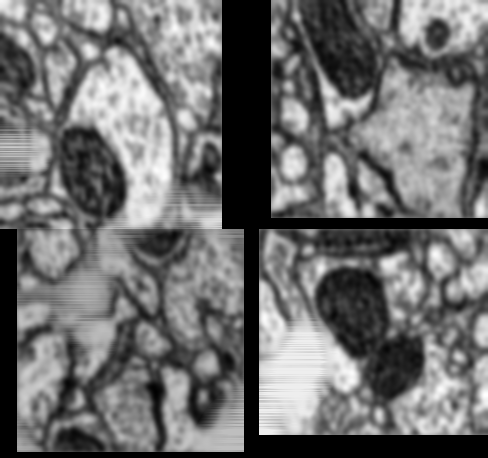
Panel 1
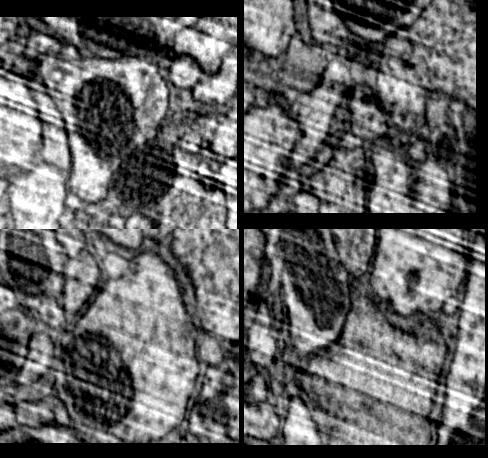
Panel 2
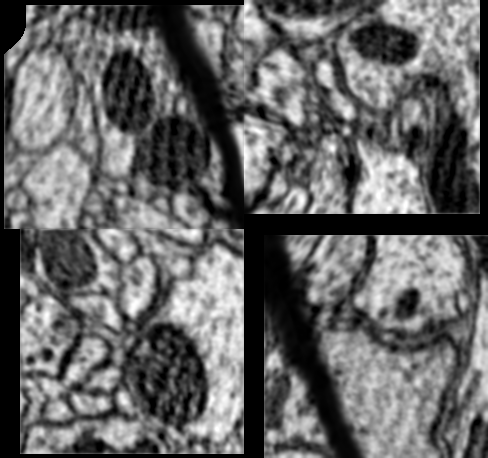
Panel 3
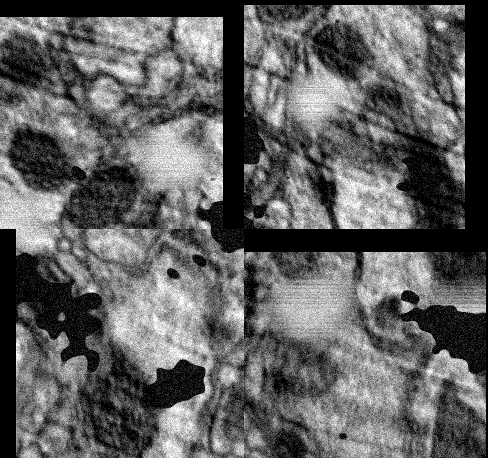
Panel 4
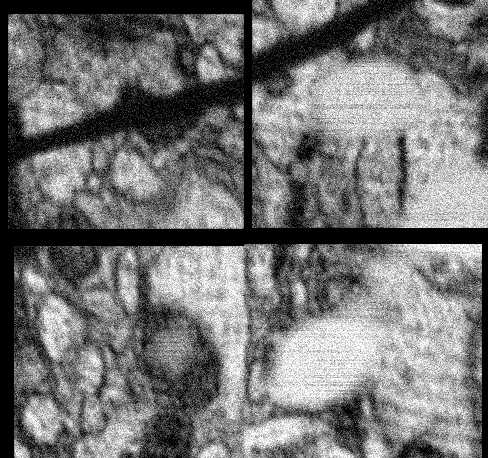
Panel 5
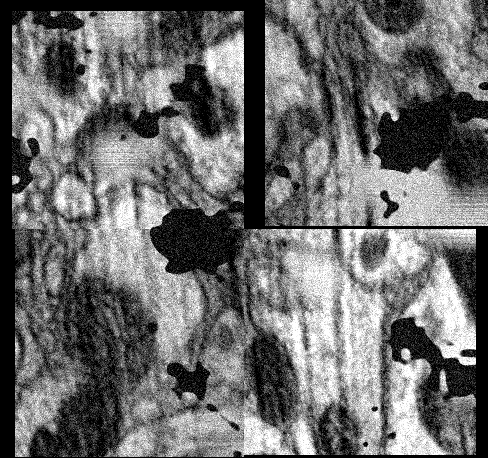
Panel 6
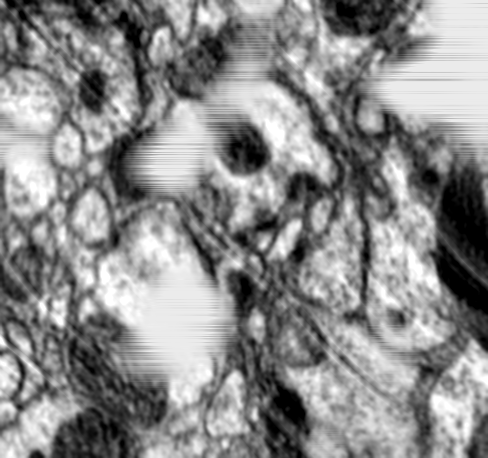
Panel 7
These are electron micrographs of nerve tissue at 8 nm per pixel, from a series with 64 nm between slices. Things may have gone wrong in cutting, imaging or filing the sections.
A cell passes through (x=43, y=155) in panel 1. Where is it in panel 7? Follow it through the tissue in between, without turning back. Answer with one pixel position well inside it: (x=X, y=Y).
(x=3, y=372)

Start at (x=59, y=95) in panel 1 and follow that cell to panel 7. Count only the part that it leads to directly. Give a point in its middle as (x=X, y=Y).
(x=60, y=302)

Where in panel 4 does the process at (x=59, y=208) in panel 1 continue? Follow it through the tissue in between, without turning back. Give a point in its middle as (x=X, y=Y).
(x=54, y=440)

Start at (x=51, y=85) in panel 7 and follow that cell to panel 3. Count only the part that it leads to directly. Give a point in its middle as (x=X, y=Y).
(x=43, y=106)

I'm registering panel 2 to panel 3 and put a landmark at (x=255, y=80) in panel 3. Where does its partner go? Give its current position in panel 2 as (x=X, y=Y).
(x=313, y=80)

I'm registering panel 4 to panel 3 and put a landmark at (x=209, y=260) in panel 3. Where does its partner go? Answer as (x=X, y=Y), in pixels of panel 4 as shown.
(x=148, y=290)

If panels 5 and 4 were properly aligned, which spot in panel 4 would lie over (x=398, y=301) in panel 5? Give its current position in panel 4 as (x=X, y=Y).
(x=345, y=367)

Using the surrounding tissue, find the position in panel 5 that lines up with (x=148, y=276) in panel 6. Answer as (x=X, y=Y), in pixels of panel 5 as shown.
(x=221, y=303)

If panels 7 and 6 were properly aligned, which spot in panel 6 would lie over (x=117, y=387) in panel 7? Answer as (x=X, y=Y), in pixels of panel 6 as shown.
(x=109, y=344)

